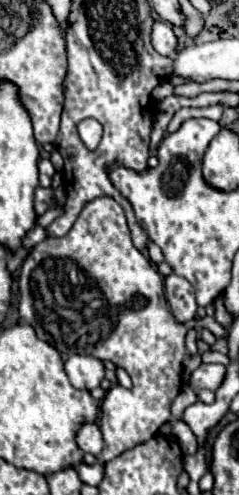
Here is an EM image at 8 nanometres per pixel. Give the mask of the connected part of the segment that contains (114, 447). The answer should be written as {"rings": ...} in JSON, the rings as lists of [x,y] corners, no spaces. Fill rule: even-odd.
{"rings":[[[112,197],[94,199],[82,209],[68,235],[62,239],[46,237],[30,251],[20,269],[18,309],[22,319],[34,327],[36,335],[62,355],[92,355],[122,365],[128,371],[132,389],[108,389],[100,405],[100,431],[104,437],[104,449],[96,457],[100,465],[148,441],[170,419],[170,407],[182,387],[184,337],[194,325],[178,323],[170,313],[164,297],[164,277],[132,245],[126,215]]]}

